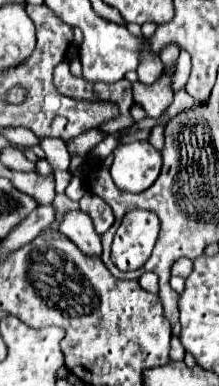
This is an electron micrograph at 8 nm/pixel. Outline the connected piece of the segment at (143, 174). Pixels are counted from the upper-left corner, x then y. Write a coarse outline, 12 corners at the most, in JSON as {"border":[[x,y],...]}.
{"border":[[148,141],[118,145],[110,175],[120,189],[146,191],[162,167]]}

